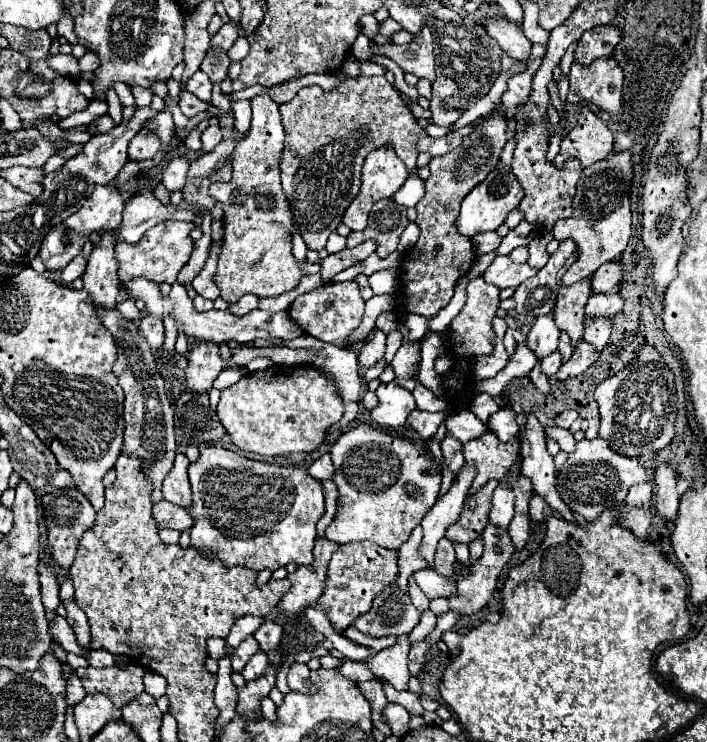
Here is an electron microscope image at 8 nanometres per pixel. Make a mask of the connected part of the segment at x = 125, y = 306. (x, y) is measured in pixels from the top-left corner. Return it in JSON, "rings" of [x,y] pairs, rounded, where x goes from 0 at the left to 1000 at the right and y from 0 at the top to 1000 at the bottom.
{"rings":[[[174,406],[174,408],[165,411],[165,416],[168,416],[168,422],[174,427],[180,427],[185,433],[194,433],[197,430],[197,416],[191,414],[191,406]]]}

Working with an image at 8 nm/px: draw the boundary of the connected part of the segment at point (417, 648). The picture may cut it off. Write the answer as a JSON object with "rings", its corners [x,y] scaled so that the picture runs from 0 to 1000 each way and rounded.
{"rings":[[[601,861],[590,864],[581,872],[581,877],[579,877],[579,904],[581,904],[581,910],[590,910],[595,904],[595,896],[598,896],[601,883],[607,880],[607,875],[610,875],[610,869],[601,867]]]}

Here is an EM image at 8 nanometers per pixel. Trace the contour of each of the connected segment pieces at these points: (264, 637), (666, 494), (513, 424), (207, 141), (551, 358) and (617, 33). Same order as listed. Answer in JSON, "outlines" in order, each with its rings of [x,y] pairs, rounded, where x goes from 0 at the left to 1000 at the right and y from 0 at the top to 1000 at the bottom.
{"outlines":[[[[378,834],[378,837],[358,853],[358,858],[366,864],[366,869],[369,869],[372,877],[389,875],[389,872],[395,872],[395,864],[397,864],[397,858],[400,858],[400,842]]],[[[932,627],[926,632],[926,686],[929,691],[949,705],[958,697],[960,664],[958,664],[958,637],[946,627]]],[[[714,549],[714,551],[706,551],[700,559],[694,559],[692,578],[694,578],[709,594],[720,594],[720,592],[726,592],[726,589],[734,584],[731,559],[726,559],[726,554],[720,554],[717,549]]],[[[298,168],[298,171],[293,171],[293,174],[287,177],[287,182],[284,182],[287,204],[290,204],[290,206],[301,204],[301,198],[304,198],[313,187],[315,187],[315,179],[313,179],[313,171],[310,171],[310,168]]],[[[782,473],[782,478],[774,478],[768,487],[765,487],[765,500],[774,505],[774,508],[782,508],[791,495],[796,492],[796,484],[793,484],[793,476],[791,473]]],[[[847,34],[836,42],[827,42],[827,47],[819,55],[819,63],[813,69],[813,82],[833,88],[842,80],[864,74],[864,69],[878,55],[878,39],[870,34]]]]}

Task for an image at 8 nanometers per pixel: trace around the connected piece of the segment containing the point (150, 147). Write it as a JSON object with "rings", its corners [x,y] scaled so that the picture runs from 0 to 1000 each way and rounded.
{"rings":[[[199,174],[182,193],[182,214],[194,214],[194,217],[214,214],[225,198],[228,198],[228,193],[225,193],[222,182],[211,174]]]}

